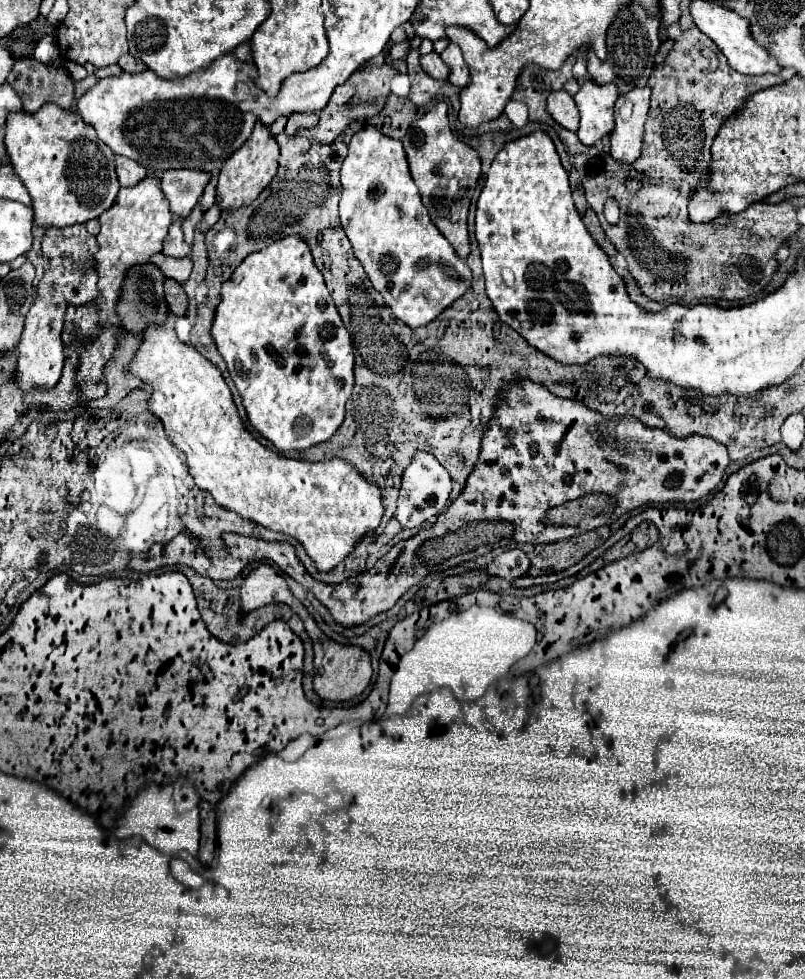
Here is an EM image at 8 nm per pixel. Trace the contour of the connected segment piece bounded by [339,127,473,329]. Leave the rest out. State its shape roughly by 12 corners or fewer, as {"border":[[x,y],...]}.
{"border":[[355,133],[341,227],[397,319],[471,287],[401,141]]}

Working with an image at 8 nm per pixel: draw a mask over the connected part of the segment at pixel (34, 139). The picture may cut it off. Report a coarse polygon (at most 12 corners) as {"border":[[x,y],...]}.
{"border":[[75,111],[7,115],[5,147],[35,225],[95,219],[115,155]]}

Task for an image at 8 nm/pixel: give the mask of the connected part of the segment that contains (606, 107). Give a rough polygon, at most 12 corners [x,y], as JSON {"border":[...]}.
{"border":[[583,83],[575,93],[577,137],[595,145],[613,131],[615,85]]}

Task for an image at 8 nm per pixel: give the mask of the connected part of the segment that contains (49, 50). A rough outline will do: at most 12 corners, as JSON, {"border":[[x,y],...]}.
{"border":[[55,35],[43,37],[35,53],[35,61],[47,63],[59,55]]}

